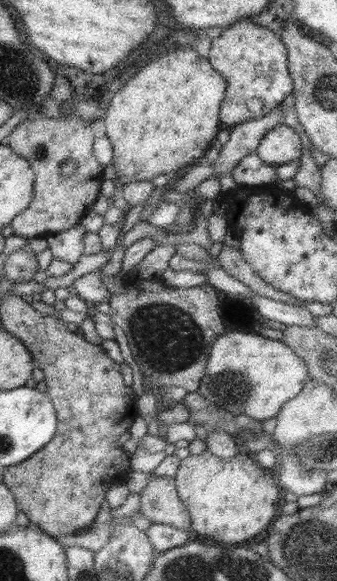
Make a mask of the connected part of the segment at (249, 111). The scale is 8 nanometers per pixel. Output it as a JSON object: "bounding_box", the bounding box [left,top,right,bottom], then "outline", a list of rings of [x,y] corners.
{"bounding_box":[210,20,294,129],"outline":[[[240,20],[226,28],[224,34],[212,42],[210,64],[228,83],[219,113],[223,128],[230,129],[246,121],[262,118],[292,94],[294,83],[288,61],[284,41],[274,31],[253,22]]]}

